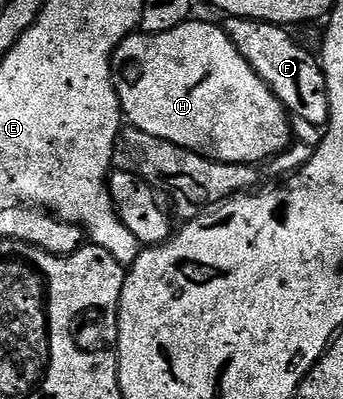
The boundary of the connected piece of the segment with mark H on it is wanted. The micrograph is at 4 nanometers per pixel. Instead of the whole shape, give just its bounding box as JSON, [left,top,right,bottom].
[114,19,292,166]

